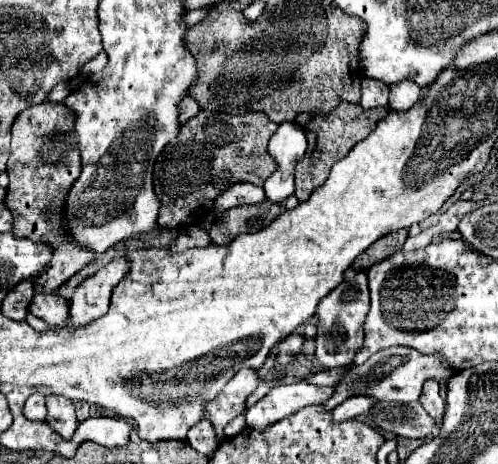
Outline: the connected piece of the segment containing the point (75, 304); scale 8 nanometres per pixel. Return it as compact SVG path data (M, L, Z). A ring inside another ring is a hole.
M125 255L105 265L93 277L85 279L77 289L69 305L69 327L79 329L85 327L99 317L103 317L109 309L111 289L121 281L121 277L129 271L129 263L125 263Z

